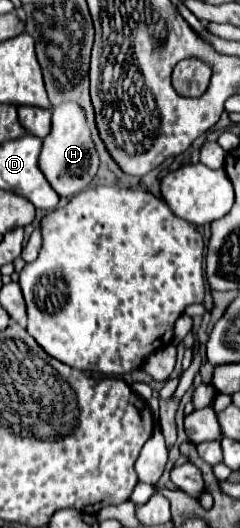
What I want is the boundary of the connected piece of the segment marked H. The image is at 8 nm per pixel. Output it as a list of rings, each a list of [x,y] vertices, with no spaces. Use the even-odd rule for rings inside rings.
[[[65,101],[53,109],[51,133],[43,139],[39,155],[39,169],[61,197],[73,197],[87,189],[99,169],[99,153],[95,149],[91,131],[87,127],[87,115],[77,101]]]

